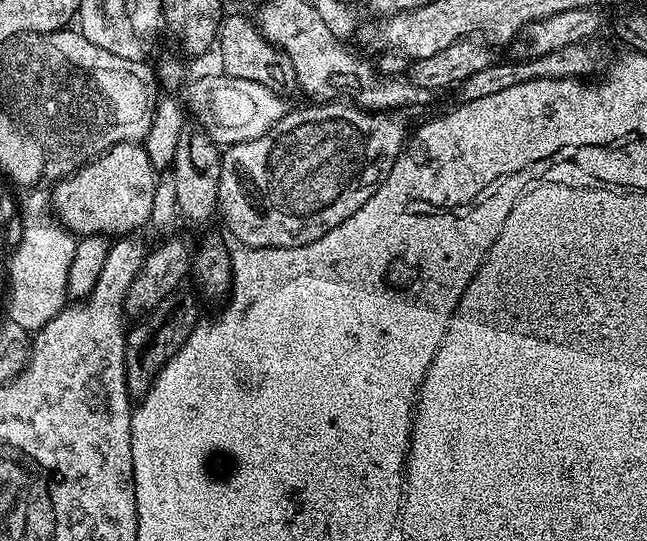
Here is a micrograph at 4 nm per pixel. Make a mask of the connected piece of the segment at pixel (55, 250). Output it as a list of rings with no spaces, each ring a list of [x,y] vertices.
[[[32,190],[27,193],[28,201],[25,202],[24,208],[24,233],[20,236],[20,245],[16,248],[16,253],[12,256],[12,289],[8,292],[8,317],[7,319],[11,321],[11,323],[17,324],[18,326],[22,326],[29,334],[34,334],[37,332],[39,328],[42,326],[46,326],[46,322],[48,320],[52,320],[56,317],[56,315],[65,308],[66,299],[69,297],[68,295],[68,287],[66,286],[66,274],[70,274],[70,258],[74,258],[74,250],[76,249],[77,237],[73,235],[73,233],[69,232],[67,228],[64,227],[63,224],[60,223],[59,220],[53,218],[49,215],[48,211],[50,208],[50,196],[47,191],[44,192],[36,192],[40,190]]]

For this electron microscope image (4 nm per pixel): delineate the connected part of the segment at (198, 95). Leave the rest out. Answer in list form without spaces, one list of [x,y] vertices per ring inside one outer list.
[[[217,74],[190,80],[187,81],[187,84],[189,83],[187,107],[192,107],[197,120],[195,123],[202,126],[203,131],[207,132],[217,145],[231,146],[258,138],[269,132],[285,114],[285,97],[250,78]]]

